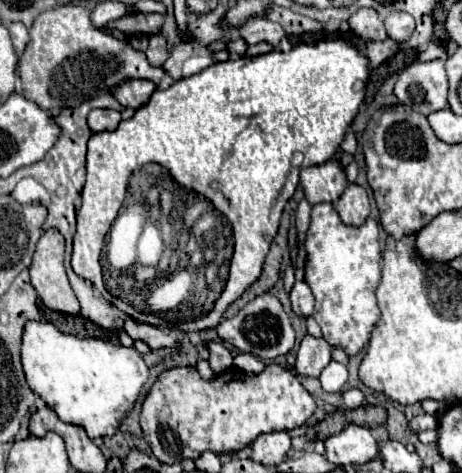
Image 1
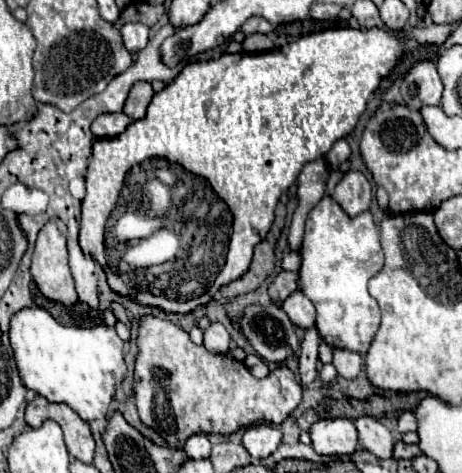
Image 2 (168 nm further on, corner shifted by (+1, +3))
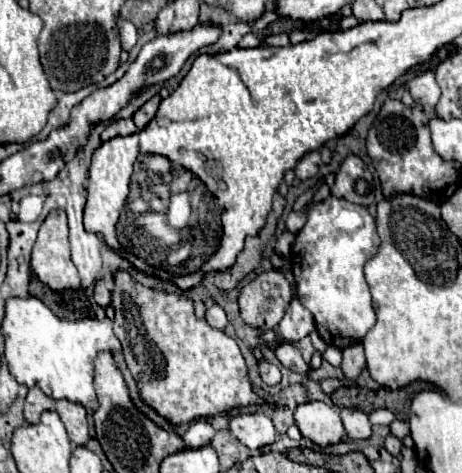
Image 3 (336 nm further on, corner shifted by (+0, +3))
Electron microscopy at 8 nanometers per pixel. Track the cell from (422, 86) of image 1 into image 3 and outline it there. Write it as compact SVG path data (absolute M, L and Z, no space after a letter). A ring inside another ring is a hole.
M424 71L418 77L414 77L408 83L408 91L414 97L416 105L420 105L420 107L424 107L428 111L434 109L434 105L440 99L440 87L438 87L432 71Z

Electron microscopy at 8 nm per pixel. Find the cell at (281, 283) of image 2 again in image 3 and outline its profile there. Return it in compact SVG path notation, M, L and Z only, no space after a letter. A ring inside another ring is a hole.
M266 271L242 287L238 297L240 315L252 327L276 329L294 295L294 285L280 271Z

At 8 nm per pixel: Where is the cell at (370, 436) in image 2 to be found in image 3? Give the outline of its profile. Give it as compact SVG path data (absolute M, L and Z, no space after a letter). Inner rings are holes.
M342 409L340 411L344 429L350 439L370 439L372 437L372 423L366 413L356 409Z

